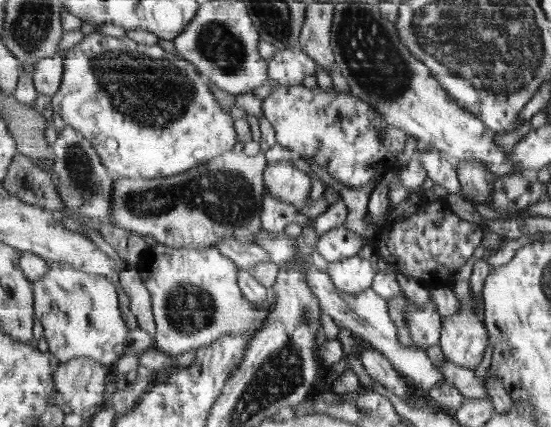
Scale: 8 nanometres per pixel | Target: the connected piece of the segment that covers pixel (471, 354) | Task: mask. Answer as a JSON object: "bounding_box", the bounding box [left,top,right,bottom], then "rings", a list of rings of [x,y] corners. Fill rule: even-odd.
{"bounding_box":[439,283,489,370],"rings":[[[462,283],[462,285],[456,285],[454,291],[456,291],[463,308],[456,315],[442,317],[439,347],[448,361],[474,370],[482,363],[484,353],[488,349],[489,331],[485,326],[482,314],[475,311],[475,303],[473,302],[472,293],[470,293],[470,284]]]}

